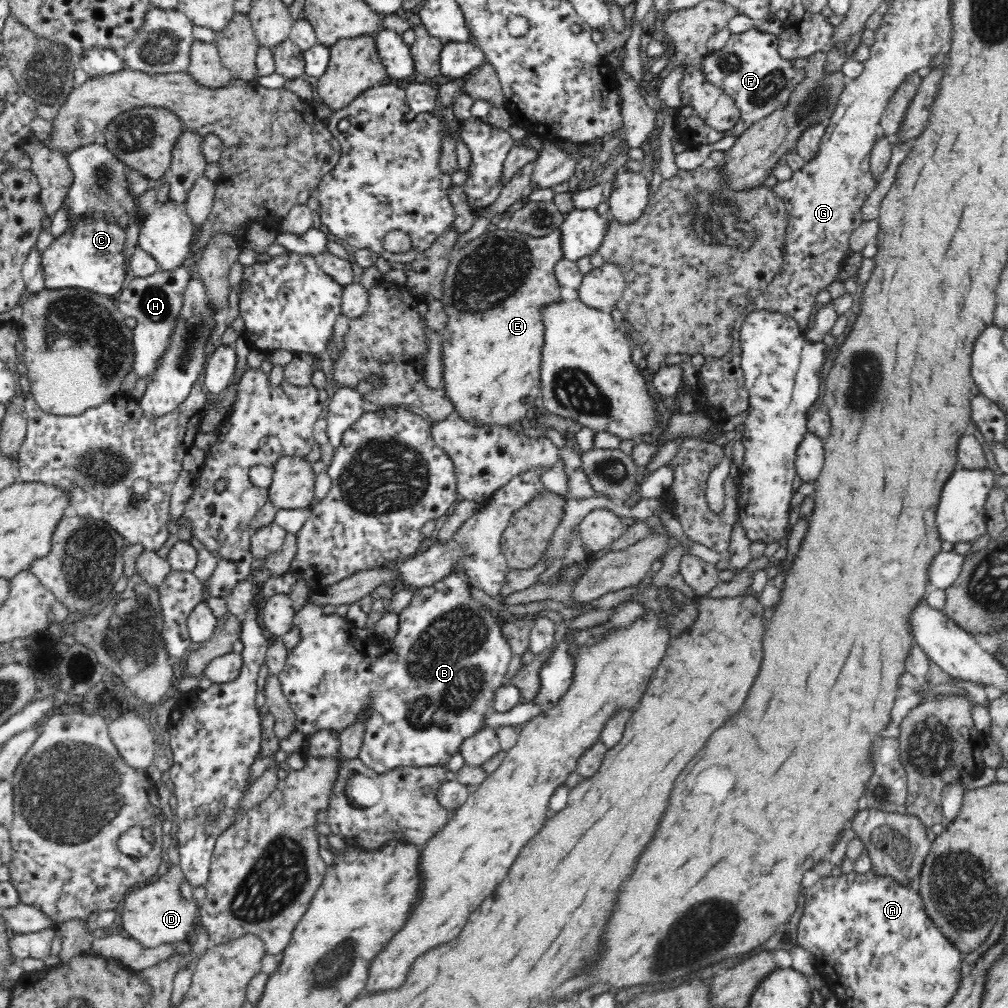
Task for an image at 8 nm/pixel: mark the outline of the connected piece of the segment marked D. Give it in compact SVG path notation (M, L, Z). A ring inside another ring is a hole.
M172 865L155 884L127 893L120 914L124 933L140 942L144 948L154 948L164 943L185 943L196 922L196 906L190 906L190 902L180 896L180 883L184 878L181 867Z

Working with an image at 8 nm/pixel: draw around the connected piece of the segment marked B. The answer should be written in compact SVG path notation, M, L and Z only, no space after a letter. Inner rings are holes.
M454 566L450 570L450 574L446 574L444 578L441 578L432 586L412 591L410 603L399 615L399 629L392 641L379 640L378 636L376 636L366 638L365 641L357 643L354 641L354 634L352 632L354 628L350 625L347 618L336 614L324 615L322 607L318 607L314 603L305 604L296 613L296 616L300 619L300 642L287 652L286 668L277 675L281 682L283 693L288 698L290 708L294 711L297 730L306 736L314 734L316 730L322 730L322 728L331 728L332 730L338 730L338 733L340 733L346 726L354 724L356 716L369 706L369 715L365 720L366 730L363 743L357 756L364 763L364 766L372 768L377 773L388 773L398 766L437 768L440 762L448 760L458 748L461 748L462 742L467 737L476 734L478 730L484 727L482 726L483 722L486 721L484 714L490 711L489 707L492 704L494 690L497 690L498 686L505 684L508 665L513 656L510 645L502 637L500 624L496 623L495 614L487 611L481 603L472 597L471 589L471 584L463 570Z

